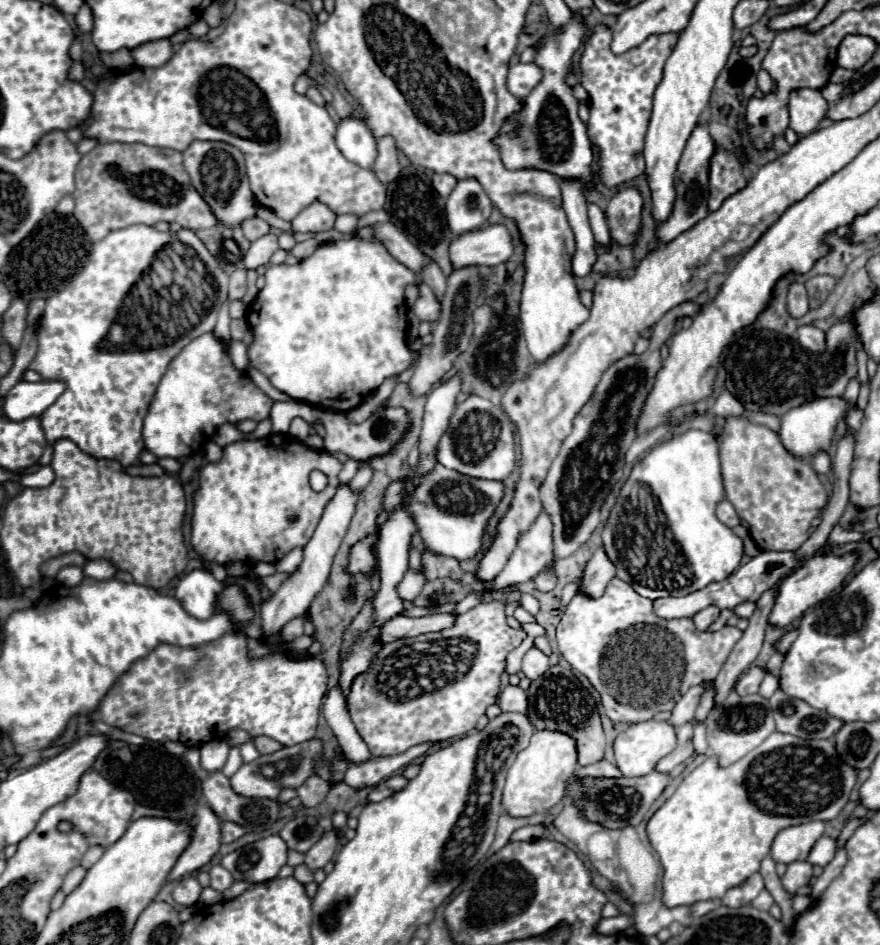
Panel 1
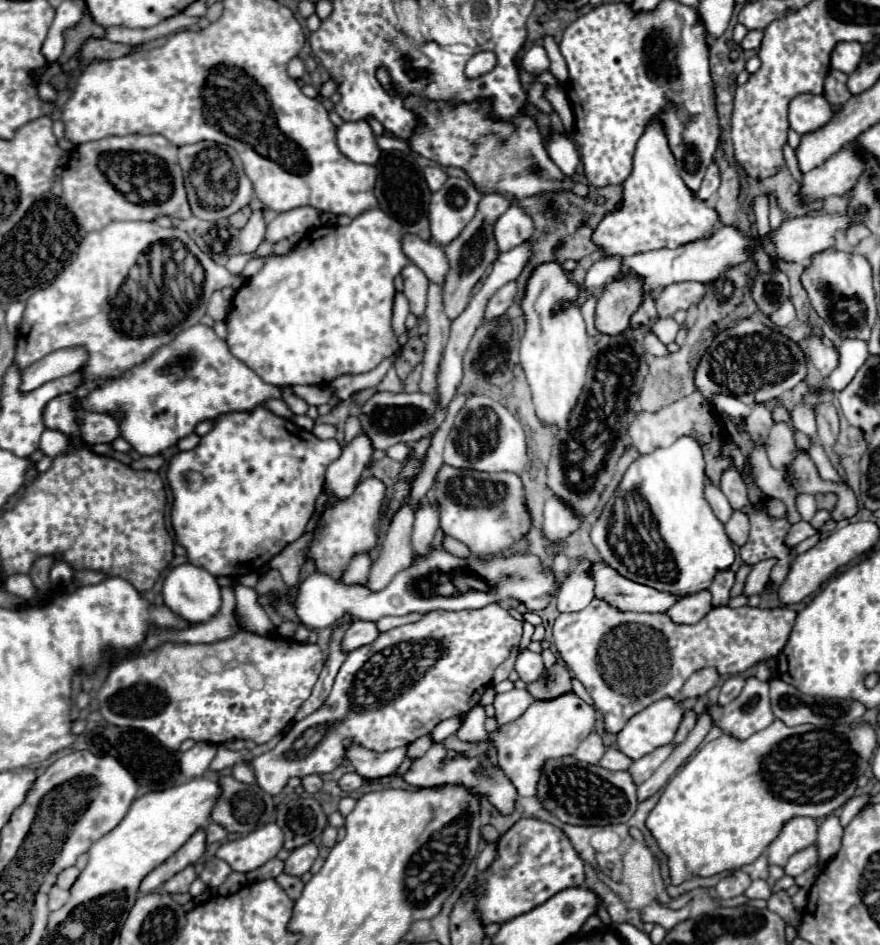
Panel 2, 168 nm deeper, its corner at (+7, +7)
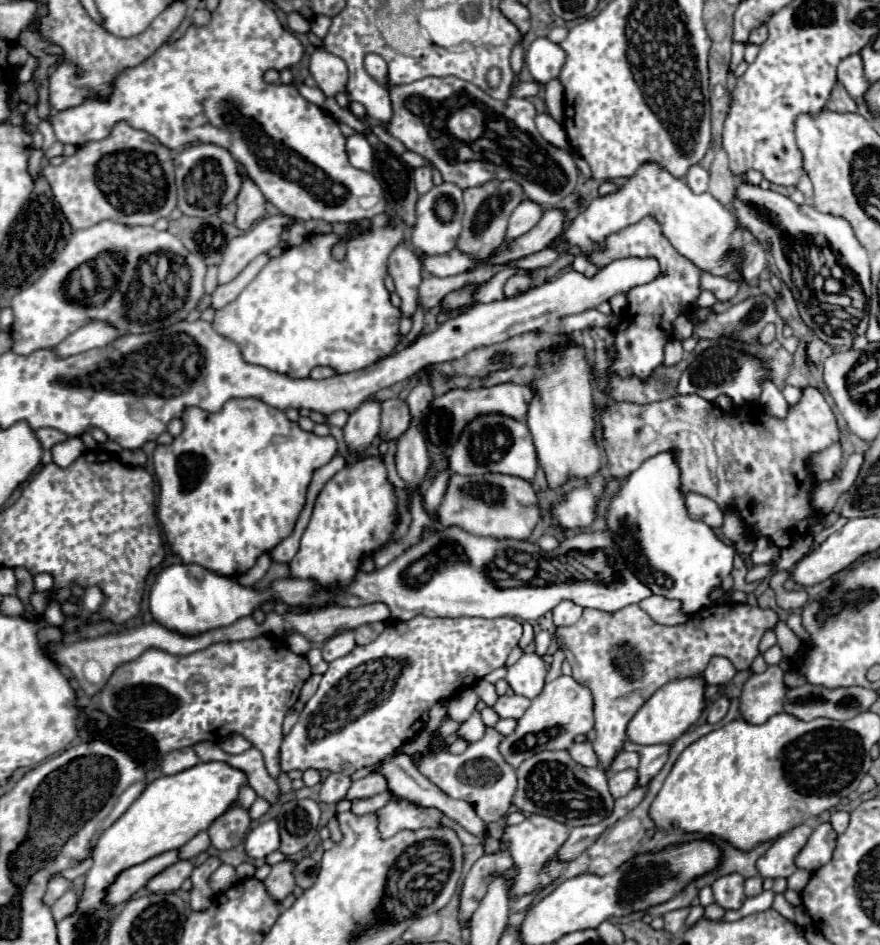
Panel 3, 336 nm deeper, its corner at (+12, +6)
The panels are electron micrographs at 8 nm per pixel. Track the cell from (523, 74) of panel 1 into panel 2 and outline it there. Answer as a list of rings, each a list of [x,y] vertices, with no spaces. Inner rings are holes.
[[[533,45],[521,59],[521,65],[527,73],[531,75],[541,75],[545,71],[549,71],[549,57],[547,51],[543,49],[543,45]]]

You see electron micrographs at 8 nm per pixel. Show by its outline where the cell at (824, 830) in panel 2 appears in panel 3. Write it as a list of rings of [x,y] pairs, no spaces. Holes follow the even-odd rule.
[[[834,812],[828,822],[830,822],[832,828],[836,830],[836,836],[840,836],[840,834],[846,830],[848,820],[850,820],[850,814],[848,814],[848,812]]]

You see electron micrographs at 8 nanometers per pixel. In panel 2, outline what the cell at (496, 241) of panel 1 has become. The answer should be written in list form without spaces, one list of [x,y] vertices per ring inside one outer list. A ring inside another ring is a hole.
[[[511,205],[503,217],[499,217],[495,225],[495,241],[499,251],[513,249],[527,241],[533,233],[533,219],[517,205]]]

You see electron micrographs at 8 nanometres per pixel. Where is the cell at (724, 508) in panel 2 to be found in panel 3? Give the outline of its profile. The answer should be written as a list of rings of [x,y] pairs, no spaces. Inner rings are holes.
[[[686,494],[686,508],[694,520],[706,522],[710,528],[722,526],[722,510],[708,496],[702,494]]]

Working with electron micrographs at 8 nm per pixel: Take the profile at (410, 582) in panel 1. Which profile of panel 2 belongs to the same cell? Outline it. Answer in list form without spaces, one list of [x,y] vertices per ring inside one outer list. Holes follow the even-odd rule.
[[[433,503],[421,505],[417,509],[413,527],[413,555],[421,555],[431,549],[431,541],[437,527],[439,527],[439,509]]]

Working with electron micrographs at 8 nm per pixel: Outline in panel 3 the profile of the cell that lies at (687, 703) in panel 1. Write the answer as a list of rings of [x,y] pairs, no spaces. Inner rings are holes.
[[[716,656],[716,658],[710,660],[708,668],[704,670],[702,680],[706,682],[706,686],[710,686],[710,684],[722,686],[722,684],[726,684],[728,680],[732,680],[734,674],[736,674],[736,670],[734,670],[734,666],[730,664],[730,660],[728,660],[728,658],[722,658],[722,656]]]

